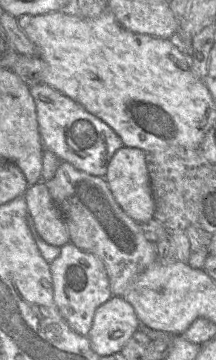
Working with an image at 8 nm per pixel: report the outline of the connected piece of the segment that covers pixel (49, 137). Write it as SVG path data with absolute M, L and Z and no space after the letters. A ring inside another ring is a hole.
M48 84L31 86L30 93L36 105L44 150L52 151L61 162L68 162L80 171L105 177L114 153L124 146L117 133L104 121Z

